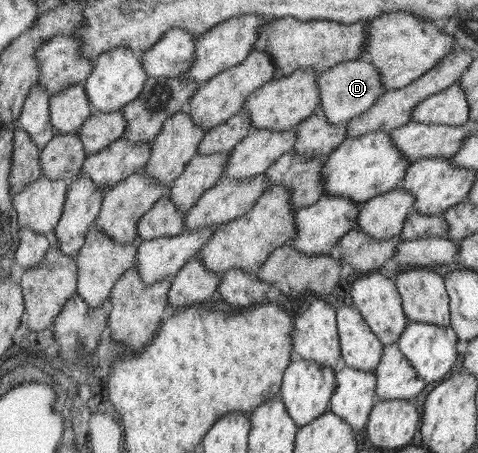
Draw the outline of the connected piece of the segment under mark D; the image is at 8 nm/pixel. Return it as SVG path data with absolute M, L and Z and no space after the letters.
M364 57L339 63L330 69L319 72L320 106L328 121L345 125L351 119L370 110L373 104L385 93L382 76L375 65Z

